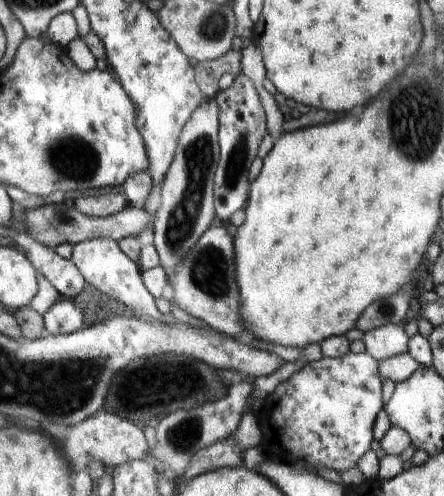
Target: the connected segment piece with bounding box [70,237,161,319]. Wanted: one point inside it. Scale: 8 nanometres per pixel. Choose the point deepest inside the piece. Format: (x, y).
(104, 266)

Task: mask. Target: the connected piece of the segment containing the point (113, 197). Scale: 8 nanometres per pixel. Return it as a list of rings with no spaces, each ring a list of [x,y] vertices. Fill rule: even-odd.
[[[108,193],[99,196],[80,196],[70,202],[83,215],[89,217],[107,217],[118,214],[129,206],[127,198],[122,194]]]

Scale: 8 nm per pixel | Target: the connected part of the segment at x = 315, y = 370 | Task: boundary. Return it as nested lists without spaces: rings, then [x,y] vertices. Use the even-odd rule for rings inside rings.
[[[366,351],[339,357],[325,357],[310,361],[306,366],[280,382],[274,391],[263,396],[263,402],[257,410],[258,425],[262,432],[262,441],[258,445],[270,456],[278,452],[278,460],[288,464],[299,464],[308,472],[317,473],[321,469],[336,470],[342,473],[357,466],[357,460],[372,446],[373,426],[378,413],[384,407],[382,380],[379,375],[378,361]]]

